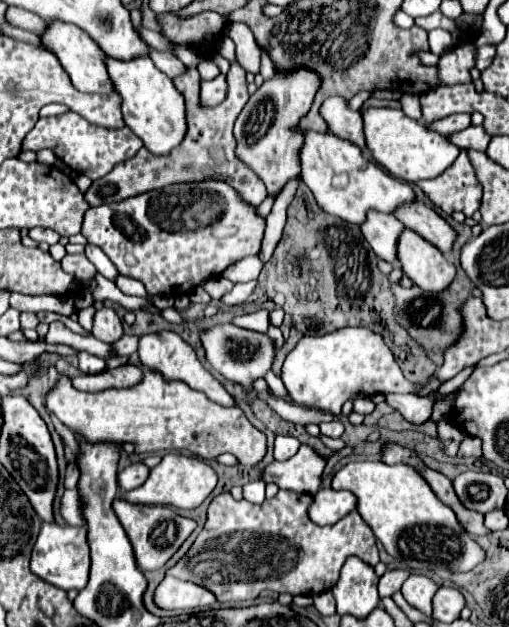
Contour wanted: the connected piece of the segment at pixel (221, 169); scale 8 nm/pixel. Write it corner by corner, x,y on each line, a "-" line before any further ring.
229,37
219,39
215,43
215,50
231,62
231,69
227,73
229,93
227,93
225,101
213,109
205,109
199,105
199,73
197,73
197,69
173,79
173,85
185,97
185,109
187,109
187,125
189,127
187,127
183,141
169,155
157,157
157,155
145,151
145,147
143,147
133,159
117,163
109,175
93,181
93,185
85,193
85,197
89,199
91,205
123,201
123,199
129,199
129,197
135,197
135,195
141,195
141,193
147,193
153,189
163,189
167,185
199,183
199,181
211,181
211,179
233,181
233,189
237,191
237,195
253,207
257,207
267,197
265,185
261,183
261,179
257,179
257,175
253,175
253,171
249,171
243,163
237,163
237,157
235,157
237,141
233,137
233,123
249,99
245,71
235,63
235,43

